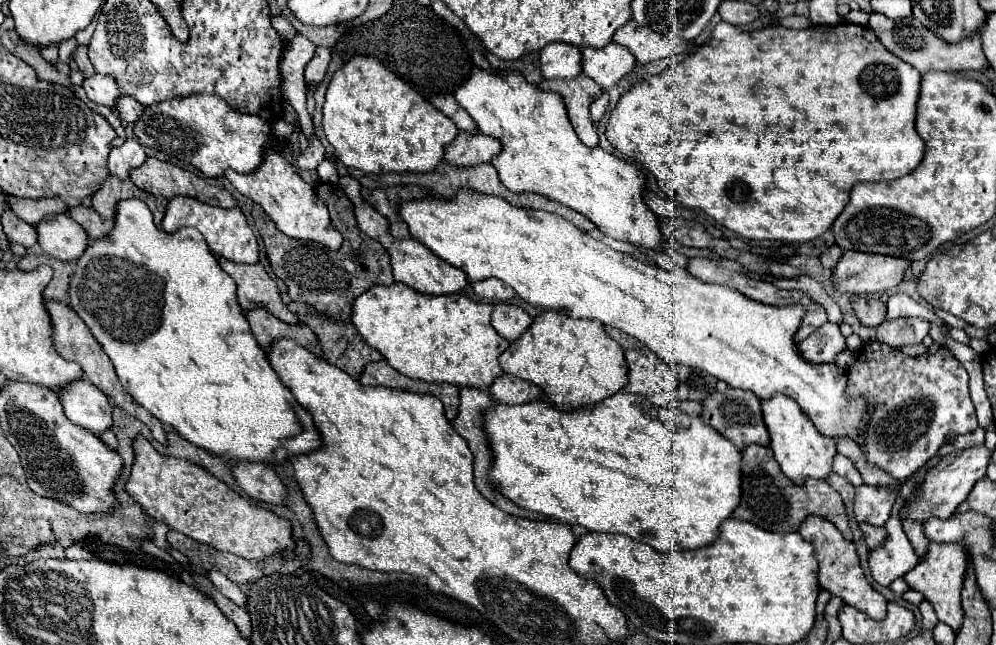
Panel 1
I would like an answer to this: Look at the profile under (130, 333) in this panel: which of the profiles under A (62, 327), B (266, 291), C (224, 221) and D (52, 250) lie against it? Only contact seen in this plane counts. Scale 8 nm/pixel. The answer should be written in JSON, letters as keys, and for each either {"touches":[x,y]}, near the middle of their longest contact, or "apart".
{"A":{"touches":[114,368]},"B":{"touches":[232,280]},"C":{"touches":[197,231]},"D":{"touches":[83,252]}}

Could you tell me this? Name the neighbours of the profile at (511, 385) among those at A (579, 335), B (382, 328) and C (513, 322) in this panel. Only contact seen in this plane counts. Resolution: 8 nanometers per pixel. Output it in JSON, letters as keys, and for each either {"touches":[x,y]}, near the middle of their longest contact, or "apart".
{"A":{"touches":[528,381]},"B":{"touches":[495,380]},"C":"apart"}

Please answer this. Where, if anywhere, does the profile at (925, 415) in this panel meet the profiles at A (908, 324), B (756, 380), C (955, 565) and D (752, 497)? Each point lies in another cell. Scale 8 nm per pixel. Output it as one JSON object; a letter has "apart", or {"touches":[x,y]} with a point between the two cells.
{"A":{"touches":[886,344]},"B":{"touches":[860,400]},"C":"apart","D":"apart"}

